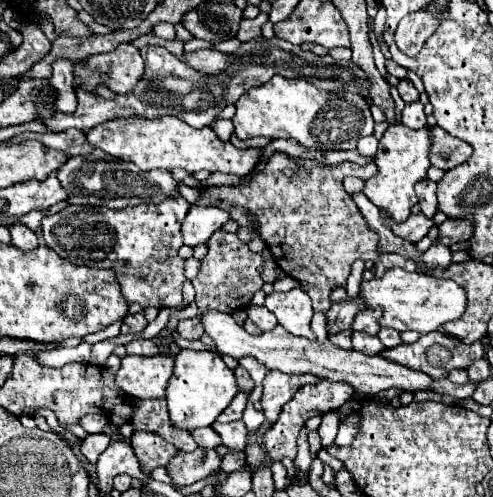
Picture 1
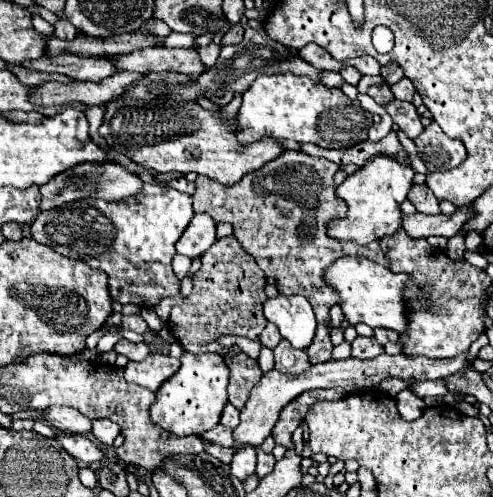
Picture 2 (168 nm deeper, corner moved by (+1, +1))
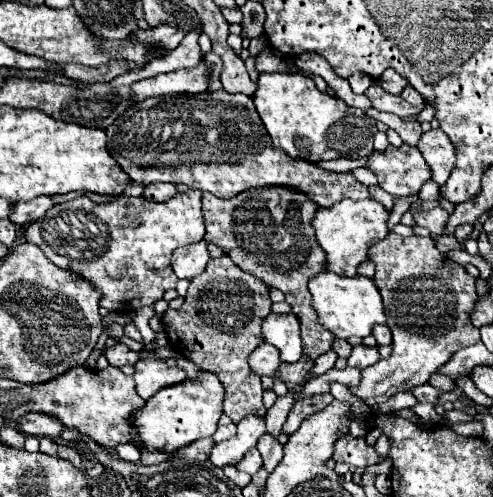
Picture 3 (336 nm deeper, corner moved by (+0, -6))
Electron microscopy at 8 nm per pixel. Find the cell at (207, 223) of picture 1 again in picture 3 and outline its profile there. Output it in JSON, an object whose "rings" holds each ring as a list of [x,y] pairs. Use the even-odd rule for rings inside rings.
{"rings":[[[204,240],[200,244],[180,246],[172,254],[172,270],[176,272],[178,278],[192,280],[194,276],[198,276],[198,274],[204,272],[208,260],[210,260],[210,256],[208,256]]]}

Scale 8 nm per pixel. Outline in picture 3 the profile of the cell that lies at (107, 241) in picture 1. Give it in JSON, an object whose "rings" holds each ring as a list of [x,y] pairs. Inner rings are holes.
{"rings":[[[188,190],[176,194],[168,202],[148,202],[142,196],[120,196],[108,204],[96,204],[88,196],[78,196],[76,200],[52,206],[40,220],[26,226],[26,240],[36,244],[50,262],[58,268],[70,270],[84,280],[92,282],[100,290],[100,306],[112,310],[138,310],[142,306],[152,306],[170,288],[176,288],[176,274],[170,268],[170,256],[176,248],[184,244],[196,244],[204,238],[206,226],[202,216],[202,192]]]}

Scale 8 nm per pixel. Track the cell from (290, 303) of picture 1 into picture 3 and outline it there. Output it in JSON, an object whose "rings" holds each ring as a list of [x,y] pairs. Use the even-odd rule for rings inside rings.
{"rings":[[[268,314],[262,322],[262,336],[280,352],[280,360],[294,364],[302,358],[300,352],[300,322],[290,314]]]}

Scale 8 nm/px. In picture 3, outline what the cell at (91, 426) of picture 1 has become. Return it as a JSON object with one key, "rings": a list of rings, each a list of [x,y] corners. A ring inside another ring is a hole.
{"rings":[[[28,412],[18,420],[18,430],[28,434],[28,436],[48,436],[48,438],[58,438],[62,432],[62,424],[48,416],[48,414],[36,414],[36,412]]]}

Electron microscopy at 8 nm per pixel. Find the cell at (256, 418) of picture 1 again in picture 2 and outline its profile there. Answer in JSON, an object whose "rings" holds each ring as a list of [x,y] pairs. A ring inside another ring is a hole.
{"rings":[[[247,447],[243,451],[237,451],[231,461],[231,475],[235,475],[239,481],[245,481],[255,473],[255,449]]]}

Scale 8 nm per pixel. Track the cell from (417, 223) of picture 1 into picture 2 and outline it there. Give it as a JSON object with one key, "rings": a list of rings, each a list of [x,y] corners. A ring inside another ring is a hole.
{"rings":[[[471,207],[457,209],[451,217],[447,217],[443,213],[439,213],[439,215],[423,215],[423,213],[405,215],[403,217],[403,229],[415,239],[417,237],[429,237],[429,235],[453,237],[459,233],[459,229],[463,227],[463,221],[467,221],[469,215],[471,215]]]}

